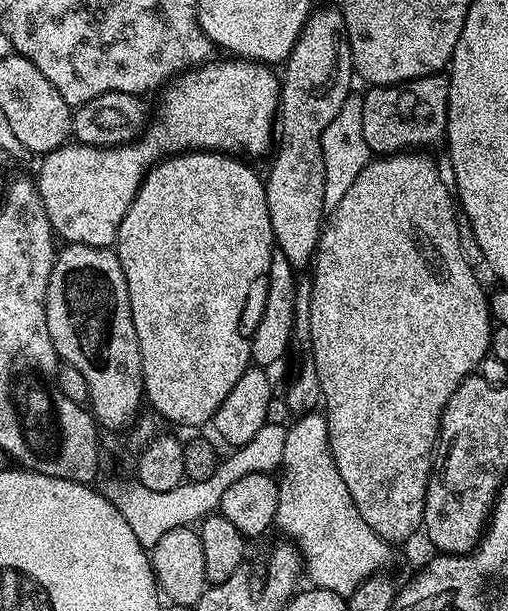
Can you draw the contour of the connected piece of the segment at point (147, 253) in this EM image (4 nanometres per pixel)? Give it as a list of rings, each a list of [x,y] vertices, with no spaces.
[[[195,150],[171,154],[158,161],[145,176],[138,187],[132,206],[128,206],[128,214],[124,214],[124,222],[118,227],[116,251],[118,261],[124,270],[124,278],[128,282],[128,302],[132,310],[132,326],[136,326],[136,338],[142,355],[142,391],[145,403],[151,404],[160,415],[174,424],[183,424],[186,428],[194,428],[197,424],[209,425],[213,421],[216,410],[220,410],[220,402],[228,398],[228,390],[240,382],[240,374],[251,367],[250,341],[242,336],[242,311],[246,308],[246,299],[254,288],[254,283],[261,281],[270,271],[270,256],[276,250],[272,222],[268,218],[268,202],[266,201],[266,185],[261,175],[257,176],[246,164],[245,159],[225,152]]]

